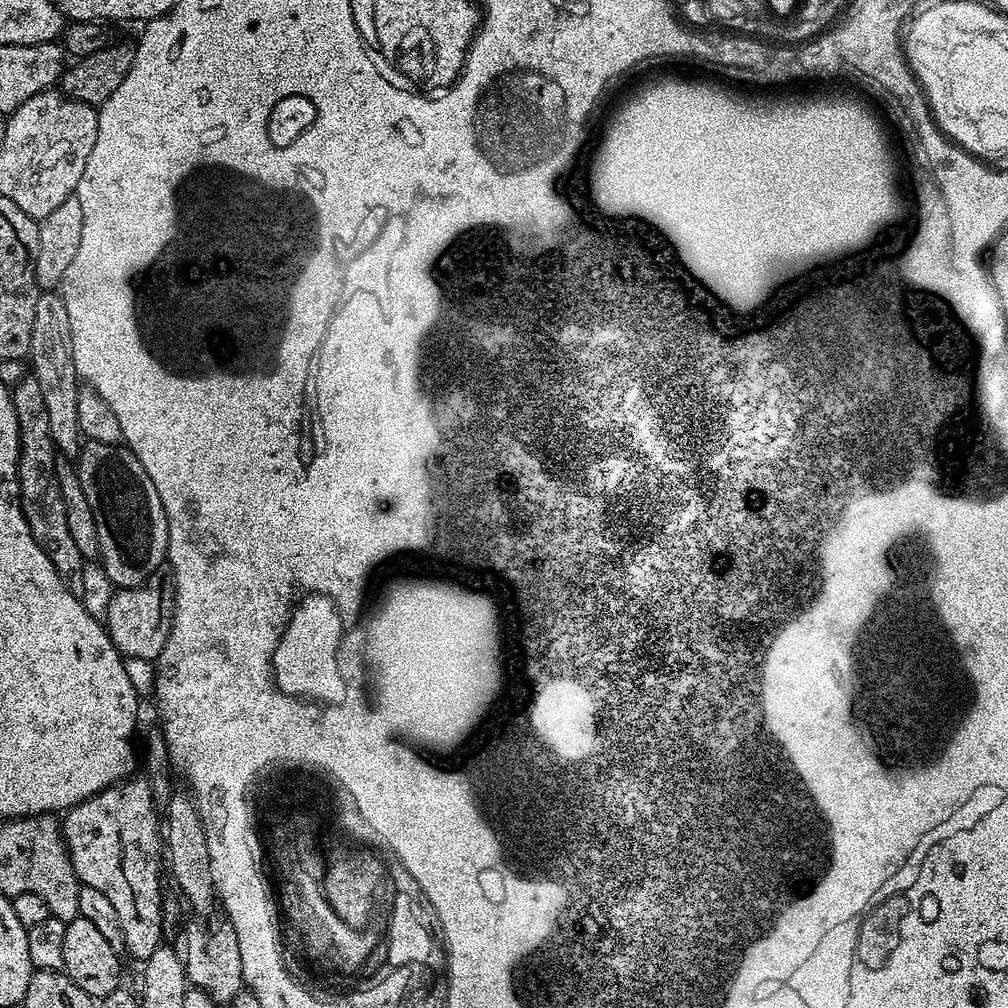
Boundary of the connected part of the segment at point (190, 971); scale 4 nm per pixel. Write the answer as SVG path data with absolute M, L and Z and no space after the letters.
M227 919L217 924L192 924L184 936L184 972L189 985L200 988L219 1006L231 1005L232 1000L245 987L242 974L242 953L238 951L238 934Z

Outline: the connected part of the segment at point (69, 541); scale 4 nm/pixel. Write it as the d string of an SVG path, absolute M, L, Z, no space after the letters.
M31 374L11 389L14 414L18 414L20 431L20 508L30 526L30 534L42 546L42 550L54 562L54 570L71 592L83 590L82 572L86 559L79 552L66 524L65 503L55 478L55 460L58 449L50 434L50 418L46 415L46 398L42 398L42 386Z

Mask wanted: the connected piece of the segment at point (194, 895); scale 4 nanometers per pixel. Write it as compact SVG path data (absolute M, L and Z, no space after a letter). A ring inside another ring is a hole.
M173 791L168 799L166 823L162 828L162 840L166 845L166 864L172 867L172 876L182 895L192 908L208 912L217 903L214 874L210 870L210 849L206 847L206 830L191 795ZM168 815L168 816L167 816Z

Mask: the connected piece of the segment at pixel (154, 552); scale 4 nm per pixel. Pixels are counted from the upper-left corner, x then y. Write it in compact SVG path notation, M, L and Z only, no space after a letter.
M84 440L75 457L74 467L81 480L82 491L90 502L91 513L94 514L100 547L98 560L109 576L109 582L116 588L139 588L140 585L149 583L160 564L162 568L168 555L168 519L162 498L158 498L158 490L154 490L154 482L150 482L142 462L138 462L132 449L123 443Z

